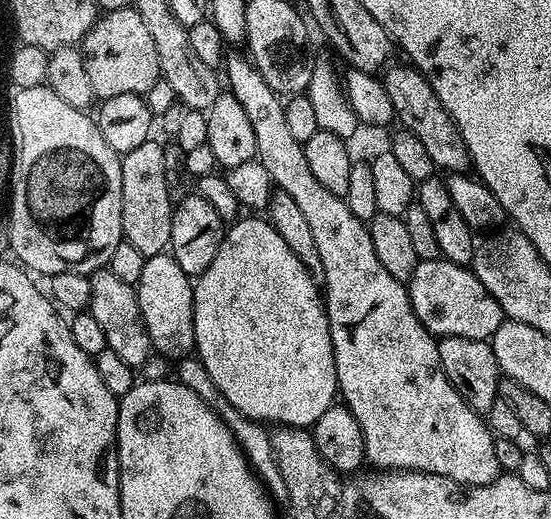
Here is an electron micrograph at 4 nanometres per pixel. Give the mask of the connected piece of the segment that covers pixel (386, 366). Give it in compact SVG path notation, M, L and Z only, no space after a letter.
M229 53L225 57L222 74L224 70L227 89L234 100L238 100L242 112L246 112L246 120L250 120L256 158L262 168L266 168L273 187L284 190L286 196L290 196L290 200L298 204L306 224L310 224L314 244L318 247L318 256L322 256L322 297L334 348L336 385L343 405L347 406L362 428L365 459L384 472L421 470L427 474L441 474L443 478L467 486L490 484L500 477L502 469L495 456L496 438L489 430L487 421L472 410L470 404L462 400L462 396L458 396L454 384L450 384L450 380L444 375L436 347L437 339L418 320L408 299L407 285L394 280L394 276L390 276L390 272L386 272L386 268L378 264L378 256L374 252L366 223L358 220L354 212L350 212L341 195L322 188L322 184L318 184L315 179L314 172L310 172L310 164L306 164L304 143L294 140L290 127L286 125L281 95L275 94L270 84L262 80L262 72L258 72L251 57L241 54Z

